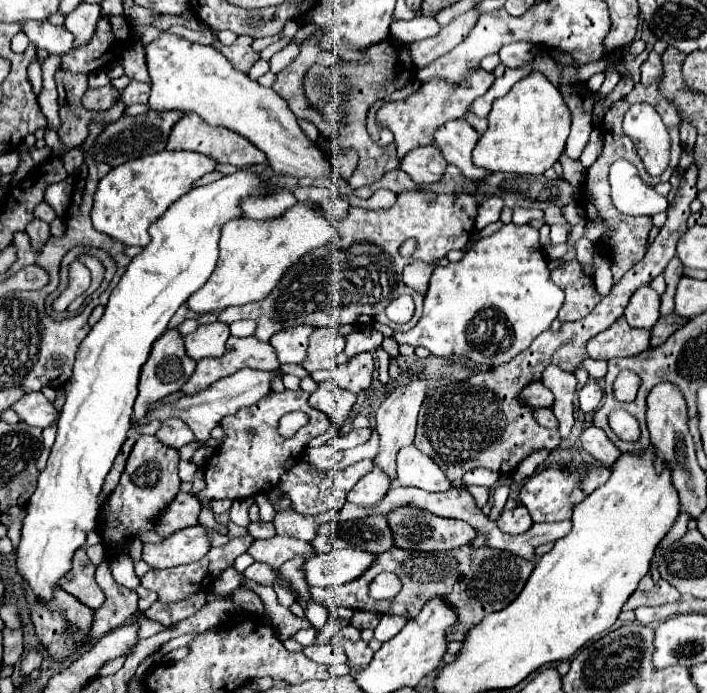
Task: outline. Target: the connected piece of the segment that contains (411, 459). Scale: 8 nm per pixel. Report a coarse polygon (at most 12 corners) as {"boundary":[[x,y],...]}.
{"boundary":[[414,444],[400,450],[396,480],[428,492],[452,486]]}

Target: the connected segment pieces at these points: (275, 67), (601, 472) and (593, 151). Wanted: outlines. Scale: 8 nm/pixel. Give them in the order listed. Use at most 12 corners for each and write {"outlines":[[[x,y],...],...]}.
{"outlines":[[[298,42],[270,58],[270,72],[278,74],[298,54]],[[596,466],[584,478],[584,494],[610,478],[610,468]],[[593,129],[580,161],[589,168],[603,149],[602,131]]]}

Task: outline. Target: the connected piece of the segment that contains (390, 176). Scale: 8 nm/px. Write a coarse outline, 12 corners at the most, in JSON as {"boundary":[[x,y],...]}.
{"boundary":[[398,168],[368,186],[374,192],[380,188],[400,194],[418,190],[408,174]]}

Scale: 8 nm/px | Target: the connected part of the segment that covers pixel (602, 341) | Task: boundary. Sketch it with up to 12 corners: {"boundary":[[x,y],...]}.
{"boundary":[[622,316],[592,336],[594,360],[636,356],[648,348],[650,330]]}

